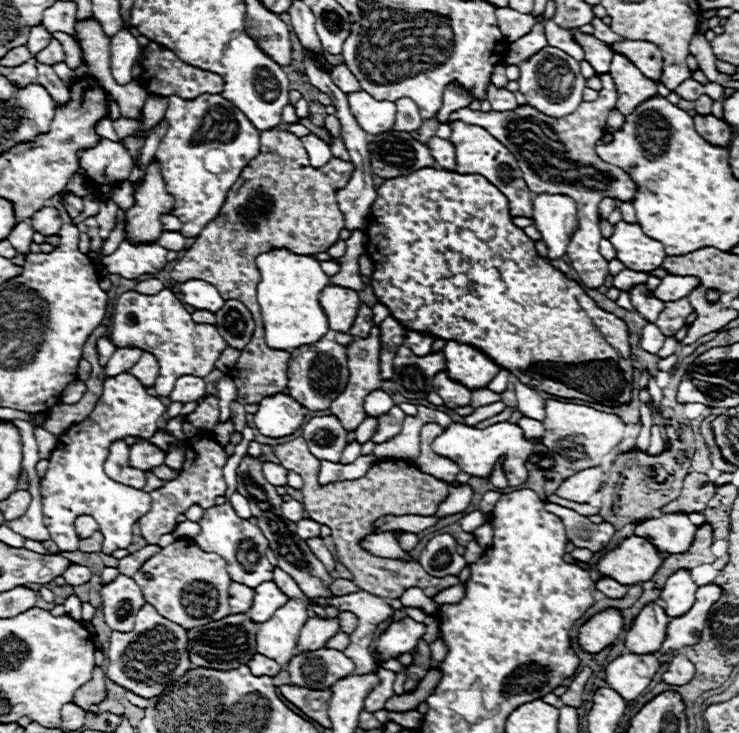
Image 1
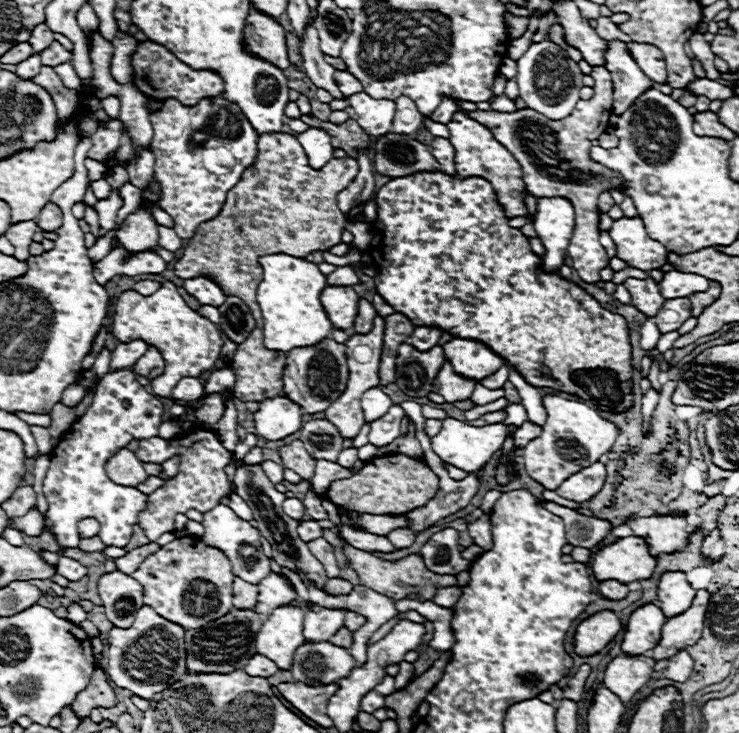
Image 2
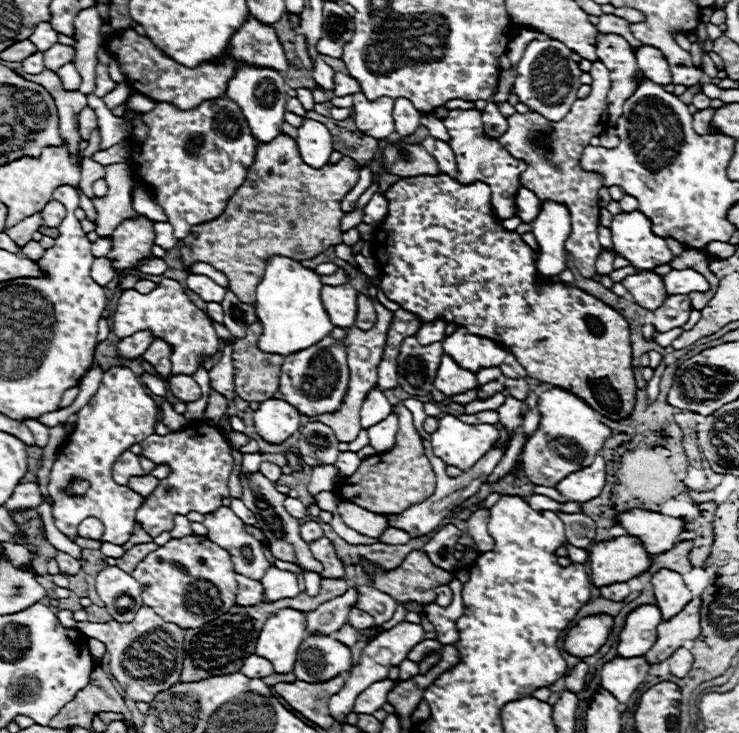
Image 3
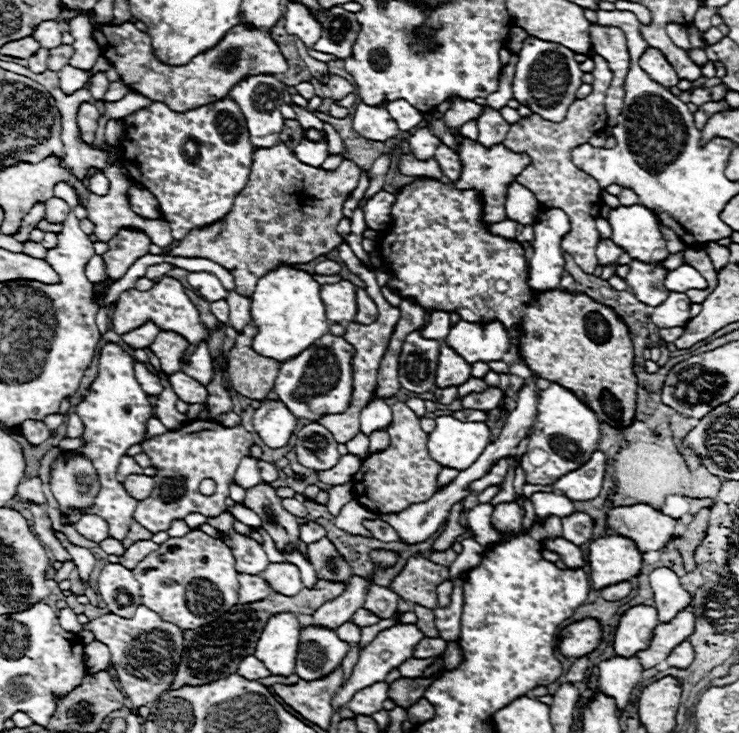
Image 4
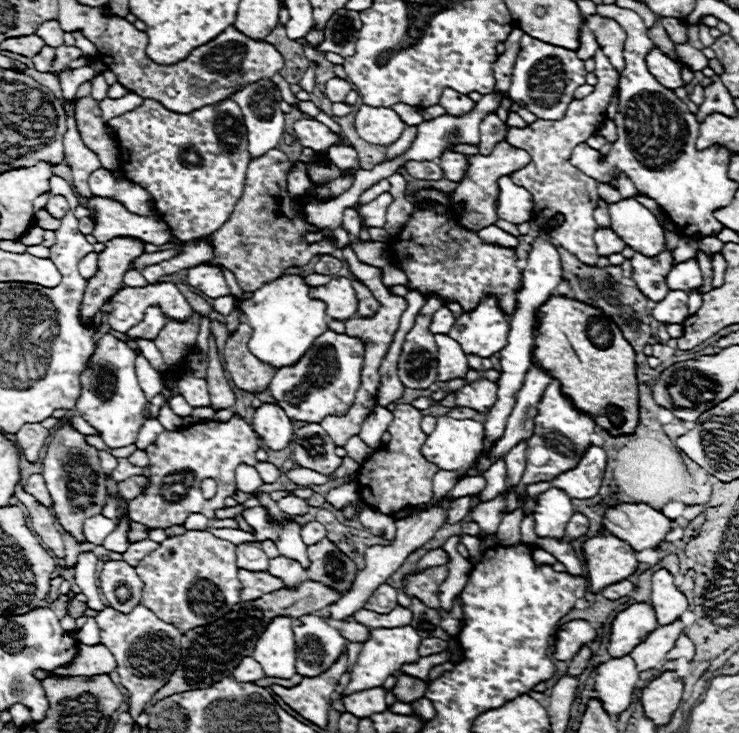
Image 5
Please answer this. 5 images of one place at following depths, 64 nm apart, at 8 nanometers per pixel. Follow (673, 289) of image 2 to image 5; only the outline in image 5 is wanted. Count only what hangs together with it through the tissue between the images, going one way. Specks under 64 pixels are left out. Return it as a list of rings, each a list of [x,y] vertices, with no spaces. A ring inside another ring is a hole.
[[[688,260],[688,262],[682,262],[678,266],[674,266],[666,278],[666,284],[668,288],[678,288],[678,290],[694,290],[698,286],[702,286],[702,274],[700,274],[700,268],[696,264],[696,260]]]

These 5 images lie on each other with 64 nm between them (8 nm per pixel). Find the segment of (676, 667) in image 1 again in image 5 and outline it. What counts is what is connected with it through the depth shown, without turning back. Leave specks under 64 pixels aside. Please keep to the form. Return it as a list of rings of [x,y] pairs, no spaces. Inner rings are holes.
[[[682,634],[682,636],[676,640],[674,648],[668,652],[666,660],[678,660],[678,658],[684,658],[684,660],[690,662],[692,656],[694,656],[694,644],[690,642],[690,638],[688,638],[686,634]]]

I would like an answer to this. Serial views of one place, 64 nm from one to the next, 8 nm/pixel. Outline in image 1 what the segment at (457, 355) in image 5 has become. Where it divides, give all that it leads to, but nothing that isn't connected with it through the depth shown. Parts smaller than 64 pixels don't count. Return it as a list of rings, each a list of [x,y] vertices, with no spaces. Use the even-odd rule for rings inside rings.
[[[438,372],[438,376],[434,376],[434,392],[444,400],[444,406],[448,408],[458,408],[458,406],[470,406],[470,390],[464,388],[462,384],[450,380],[444,372]]]

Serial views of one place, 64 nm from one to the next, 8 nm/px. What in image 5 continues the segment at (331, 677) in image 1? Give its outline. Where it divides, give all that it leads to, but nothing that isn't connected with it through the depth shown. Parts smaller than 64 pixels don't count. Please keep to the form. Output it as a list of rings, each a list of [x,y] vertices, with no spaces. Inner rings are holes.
[[[316,614],[294,618],[296,672],[304,678],[326,672],[344,652],[348,640]]]

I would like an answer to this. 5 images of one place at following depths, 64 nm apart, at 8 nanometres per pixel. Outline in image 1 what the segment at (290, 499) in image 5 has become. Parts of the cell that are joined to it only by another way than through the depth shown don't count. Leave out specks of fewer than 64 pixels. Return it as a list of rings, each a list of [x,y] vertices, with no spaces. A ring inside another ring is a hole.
[[[290,500],[290,502],[282,504],[282,516],[290,522],[298,522],[306,516],[306,512],[304,512],[304,506],[298,500]]]

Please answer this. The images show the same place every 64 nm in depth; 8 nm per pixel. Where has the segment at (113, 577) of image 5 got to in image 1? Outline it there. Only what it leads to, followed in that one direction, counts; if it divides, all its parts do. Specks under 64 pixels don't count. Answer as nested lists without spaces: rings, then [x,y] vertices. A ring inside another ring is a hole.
[[[118,574],[112,584],[102,586],[100,596],[106,624],[118,632],[130,632],[138,608],[146,604],[140,586],[132,578]]]

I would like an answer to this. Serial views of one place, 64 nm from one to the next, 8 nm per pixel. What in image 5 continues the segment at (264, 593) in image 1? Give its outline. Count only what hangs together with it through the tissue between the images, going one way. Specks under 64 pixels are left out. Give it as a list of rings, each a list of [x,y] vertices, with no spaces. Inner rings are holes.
[[[282,556],[278,558],[272,558],[270,560],[270,566],[268,566],[268,572],[276,578],[280,578],[284,582],[284,588],[298,588],[304,580],[306,580],[306,574],[304,574],[304,568],[294,562],[294,560],[286,560]]]

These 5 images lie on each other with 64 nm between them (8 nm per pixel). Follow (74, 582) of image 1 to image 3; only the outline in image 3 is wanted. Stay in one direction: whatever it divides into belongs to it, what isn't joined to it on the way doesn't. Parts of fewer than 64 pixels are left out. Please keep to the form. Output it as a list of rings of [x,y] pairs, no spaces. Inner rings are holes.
[[[58,552],[56,562],[60,566],[60,574],[64,574],[64,576],[76,576],[82,570],[80,562],[76,558],[72,558],[70,554],[66,554],[66,552]]]

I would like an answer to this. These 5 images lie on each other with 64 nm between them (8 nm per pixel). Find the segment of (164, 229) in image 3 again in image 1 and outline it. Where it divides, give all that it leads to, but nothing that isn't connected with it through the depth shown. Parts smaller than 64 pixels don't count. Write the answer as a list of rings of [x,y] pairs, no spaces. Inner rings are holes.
[[[162,232],[160,234],[160,244],[166,248],[166,250],[174,250],[174,252],[180,252],[182,248],[186,248],[186,238],[180,234],[180,232]]]

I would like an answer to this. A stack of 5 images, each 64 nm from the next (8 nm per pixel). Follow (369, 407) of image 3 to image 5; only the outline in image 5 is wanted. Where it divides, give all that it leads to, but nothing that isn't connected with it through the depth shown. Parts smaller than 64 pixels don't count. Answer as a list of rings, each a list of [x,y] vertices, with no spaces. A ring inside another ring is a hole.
[[[376,404],[374,410],[372,410],[372,412],[366,416],[366,420],[362,422],[360,436],[362,436],[364,440],[368,440],[370,448],[374,448],[374,446],[380,442],[380,438],[382,438],[382,434],[386,432],[386,428],[388,428],[390,422],[392,422],[392,412],[390,412],[388,408],[382,408],[380,404]]]

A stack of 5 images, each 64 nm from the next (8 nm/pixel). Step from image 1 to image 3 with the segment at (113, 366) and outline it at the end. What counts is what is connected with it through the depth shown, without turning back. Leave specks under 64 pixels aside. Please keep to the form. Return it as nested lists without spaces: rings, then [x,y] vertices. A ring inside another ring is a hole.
[[[136,332],[134,336],[130,336],[130,338],[126,338],[118,344],[116,354],[118,354],[120,360],[134,360],[148,350],[152,340],[154,338],[150,336],[150,332]]]

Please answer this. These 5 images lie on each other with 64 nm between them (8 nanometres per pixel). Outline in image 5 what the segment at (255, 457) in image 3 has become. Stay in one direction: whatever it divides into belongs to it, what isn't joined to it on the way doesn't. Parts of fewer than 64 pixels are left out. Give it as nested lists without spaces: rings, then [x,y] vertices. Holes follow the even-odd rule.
[[[250,464],[238,466],[238,470],[236,470],[236,488],[238,488],[238,490],[250,494],[250,492],[258,490],[262,484],[264,484],[264,482],[262,482],[262,478],[258,476],[258,472],[256,472],[254,466],[250,466]]]

